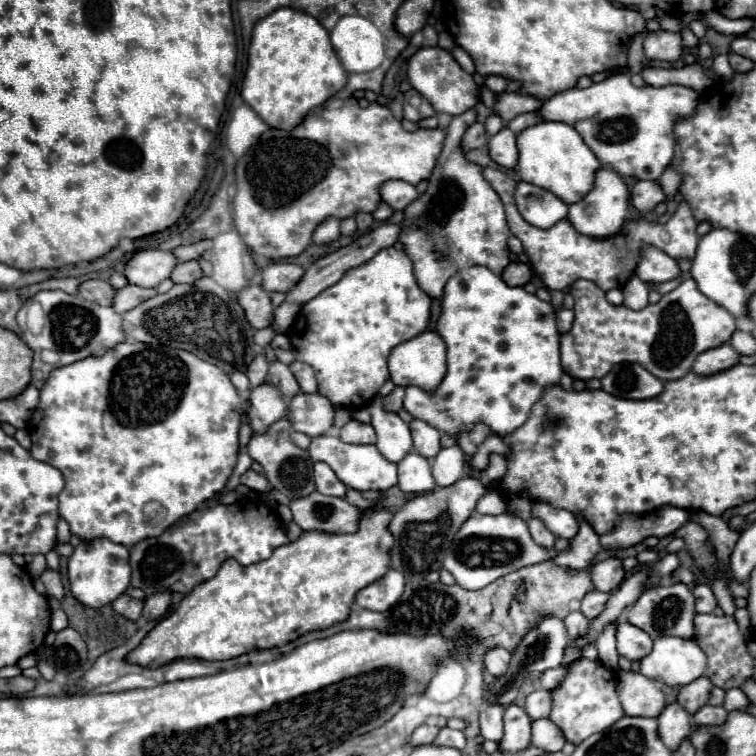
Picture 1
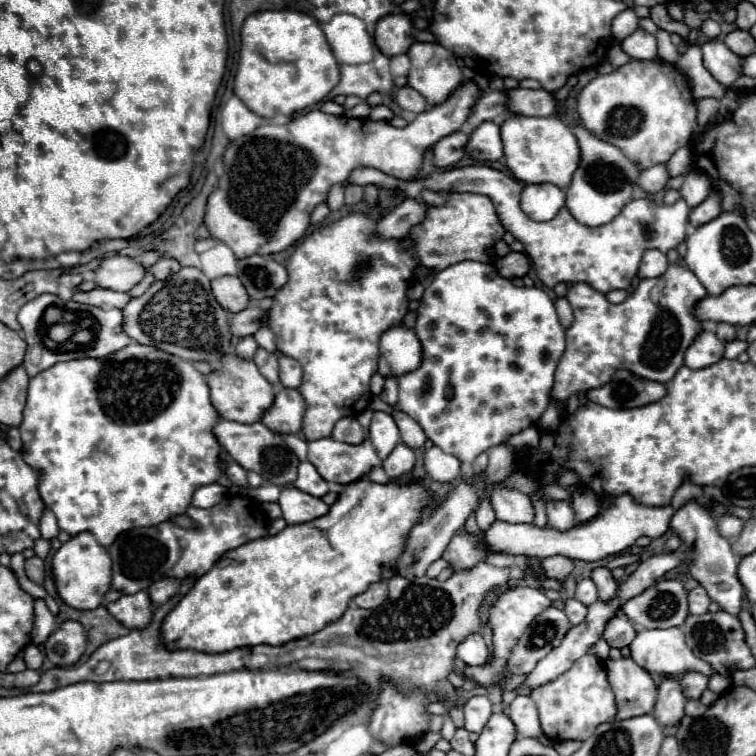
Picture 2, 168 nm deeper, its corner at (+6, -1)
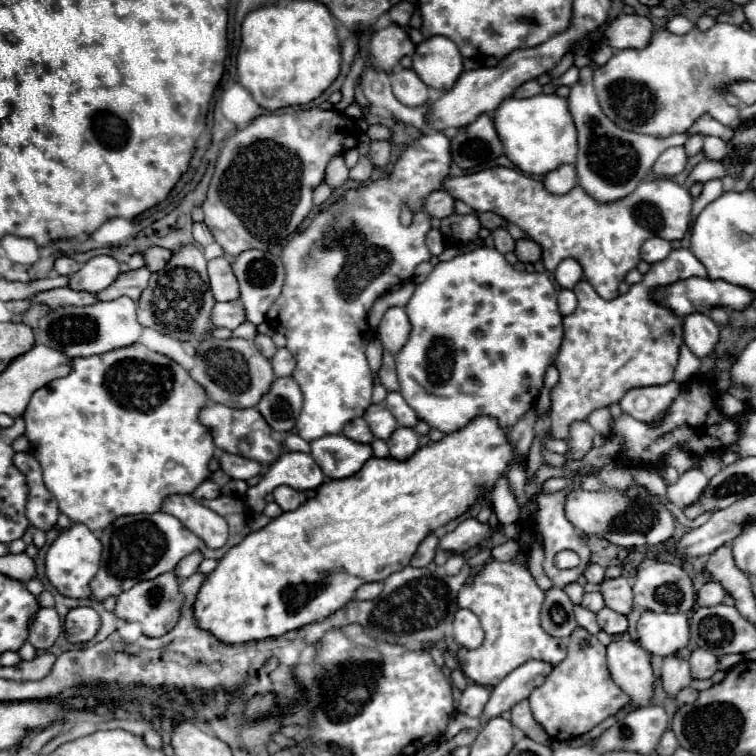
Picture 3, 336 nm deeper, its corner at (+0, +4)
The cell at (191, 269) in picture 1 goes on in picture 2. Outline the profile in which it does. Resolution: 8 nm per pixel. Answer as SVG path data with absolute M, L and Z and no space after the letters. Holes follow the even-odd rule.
M161 258L157 264L153 264L151 268L149 268L149 272L157 278L157 280L165 280L165 278L169 278L171 274L175 274L175 272L179 272L181 270L181 264L175 260L175 258Z

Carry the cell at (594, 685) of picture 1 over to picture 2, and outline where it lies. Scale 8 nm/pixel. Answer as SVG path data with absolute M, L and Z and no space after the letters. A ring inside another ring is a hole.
M581 656L567 672L563 672L557 680L543 684L531 692L533 702L539 708L541 728L553 740L587 740L595 728L603 722L611 722L617 714L617 706L613 700L613 690L609 688L603 662L593 656Z

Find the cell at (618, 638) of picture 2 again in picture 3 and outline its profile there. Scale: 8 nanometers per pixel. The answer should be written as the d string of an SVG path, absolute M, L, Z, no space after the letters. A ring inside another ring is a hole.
M603 607L599 613L597 613L597 623L603 631L607 631L609 635L621 635L627 631L627 617L609 609L609 607Z

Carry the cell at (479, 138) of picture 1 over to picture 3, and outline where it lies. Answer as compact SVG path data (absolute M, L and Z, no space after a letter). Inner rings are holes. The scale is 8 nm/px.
M441 131L425 133L403 151L389 175L357 189L347 189L335 203L319 211L305 231L295 235L283 247L281 259L285 265L285 285L275 301L275 329L287 337L287 349L297 363L291 377L303 391L303 409L295 429L305 441L341 433L345 423L361 417L371 405L373 373L367 363L365 349L373 339L373 331L365 317L377 297L411 281L415 267L431 259L425 245L425 235L431 229L431 215L423 211L423 203L427 195L443 187L443 181L449 177L449 165L449 139ZM403 205L407 205L413 213L411 225L401 223Z

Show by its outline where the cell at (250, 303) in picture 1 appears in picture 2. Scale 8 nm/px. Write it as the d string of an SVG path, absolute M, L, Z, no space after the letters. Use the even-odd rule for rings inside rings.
M221 276L217 280L213 280L213 294L217 298L217 302L231 312L241 312L249 306L249 294L245 292L245 286L241 284L241 280L237 280L237 276Z

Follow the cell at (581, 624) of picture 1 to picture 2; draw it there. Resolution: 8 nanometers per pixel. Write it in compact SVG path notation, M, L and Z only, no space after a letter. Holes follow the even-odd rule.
M571 598L571 600L565 602L565 614L569 616L569 622L571 622L573 626L577 626L577 624L581 624L581 622L585 620L585 616L587 616L587 608L585 608L579 600Z

